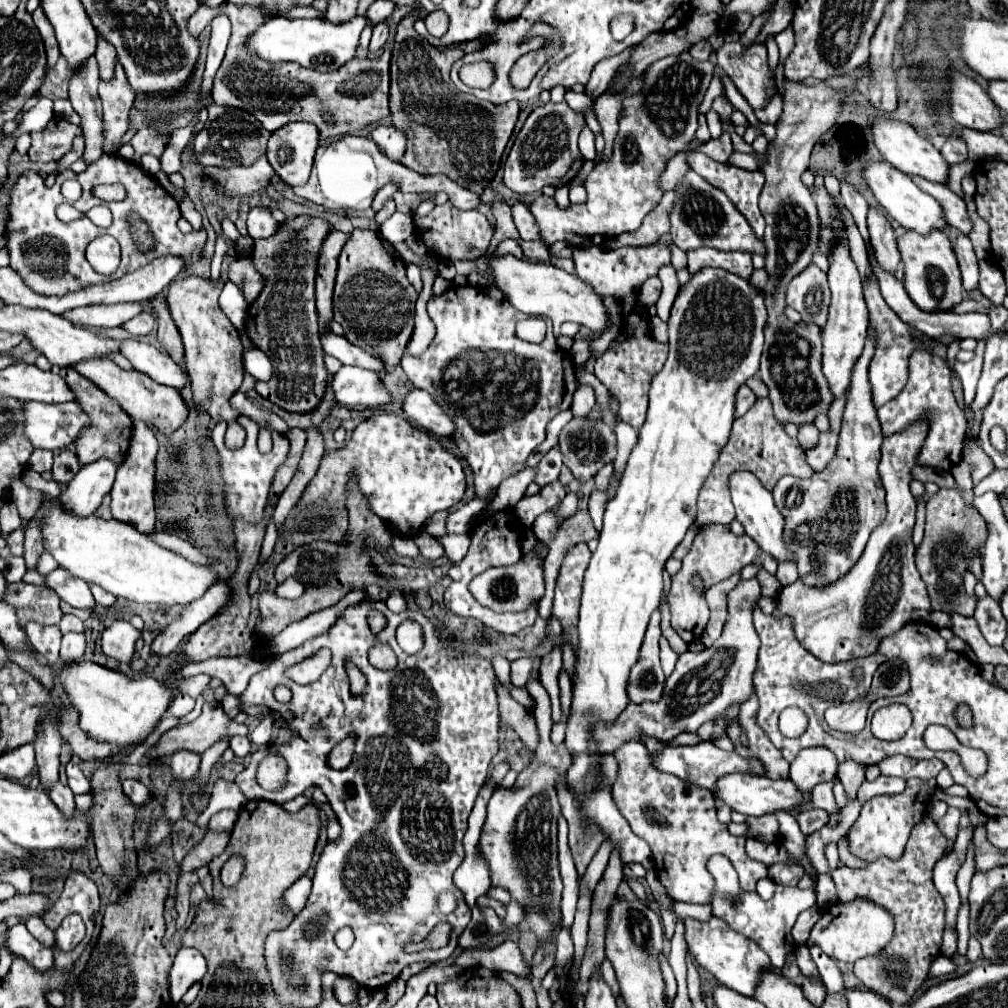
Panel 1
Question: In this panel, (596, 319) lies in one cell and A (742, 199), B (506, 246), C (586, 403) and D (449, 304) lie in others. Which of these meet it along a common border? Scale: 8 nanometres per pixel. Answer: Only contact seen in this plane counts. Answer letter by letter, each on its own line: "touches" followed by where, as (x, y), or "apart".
A: apart
B: touches (508, 253)
C: apart
D: touches (514, 307)

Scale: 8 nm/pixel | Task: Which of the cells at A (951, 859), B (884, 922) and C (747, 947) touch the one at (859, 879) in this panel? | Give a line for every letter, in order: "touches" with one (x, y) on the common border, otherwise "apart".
A: touches (939, 892)
B: touches (878, 905)
C: apart

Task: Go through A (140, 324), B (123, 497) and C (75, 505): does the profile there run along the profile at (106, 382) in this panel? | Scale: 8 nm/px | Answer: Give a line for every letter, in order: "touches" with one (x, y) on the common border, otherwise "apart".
A: apart
B: touches (146, 423)
C: apart

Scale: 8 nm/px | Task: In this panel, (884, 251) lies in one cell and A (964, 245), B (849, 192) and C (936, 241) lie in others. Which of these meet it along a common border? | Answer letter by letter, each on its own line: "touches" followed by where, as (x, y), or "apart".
A: apart
B: touches (868, 229)
C: touches (898, 250)

